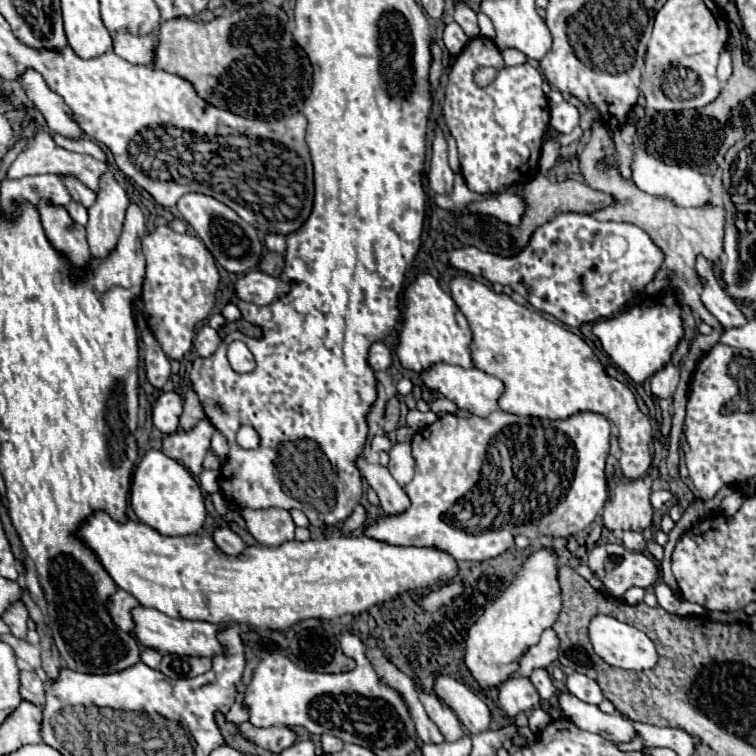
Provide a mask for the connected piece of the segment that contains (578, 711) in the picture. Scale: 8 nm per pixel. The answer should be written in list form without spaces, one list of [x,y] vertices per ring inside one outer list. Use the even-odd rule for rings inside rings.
[[[559,691],[557,693],[557,707],[577,727],[581,727],[585,731],[591,731],[591,733],[599,733],[605,739],[631,741],[633,735],[635,735],[633,725],[627,717],[617,715],[617,713],[607,715],[597,705],[583,703],[581,699],[575,699],[575,695],[571,695],[571,693],[561,693]]]

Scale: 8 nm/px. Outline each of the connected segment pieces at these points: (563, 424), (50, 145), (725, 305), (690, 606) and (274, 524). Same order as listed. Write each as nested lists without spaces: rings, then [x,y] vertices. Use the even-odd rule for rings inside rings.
[[[493,411],[487,417],[477,417],[477,415],[469,415],[469,417],[461,417],[461,415],[453,415],[447,413],[443,417],[439,417],[433,425],[425,427],[423,431],[415,433],[411,447],[413,447],[413,459],[415,459],[415,477],[403,487],[403,491],[407,493],[407,497],[411,499],[411,505],[407,511],[397,513],[397,515],[381,515],[379,519],[375,519],[373,523],[363,527],[363,535],[389,543],[389,545],[401,545],[401,547],[437,547],[443,549],[447,553],[451,553],[457,561],[485,561],[485,559],[493,559],[497,555],[501,555],[505,549],[509,549],[513,545],[513,537],[515,535],[525,535],[535,539],[537,535],[555,535],[555,537],[563,537],[563,535],[573,535],[581,529],[585,529],[587,525],[593,523],[593,519],[597,517],[597,513],[601,511],[603,503],[607,501],[607,483],[605,483],[605,459],[609,455],[609,439],[611,439],[611,431],[613,431],[613,423],[599,413],[591,413],[591,411],[581,411],[575,413],[567,419],[539,419],[539,417],[519,417],[519,415],[511,415],[505,411]],[[489,443],[513,443],[513,451],[517,453],[509,453],[511,457],[511,467],[507,471],[507,467],[501,465],[501,461],[493,461],[489,459]]]
[[[37,131],[33,143],[23,149],[17,159],[11,163],[9,171],[7,171],[7,179],[21,179],[27,175],[45,175],[45,173],[57,173],[57,175],[75,175],[75,179],[79,179],[85,187],[89,189],[97,189],[97,181],[99,175],[107,169],[107,164],[101,163],[87,154],[75,153],[59,147],[53,139],[49,139],[47,131]]]
[[[704,259],[706,263],[706,280],[704,285],[703,295],[701,301],[703,305],[709,309],[711,315],[717,317],[717,321],[725,327],[741,327],[747,323],[747,317],[743,315],[743,311],[735,305],[735,301],[723,291],[723,287],[719,285],[713,268],[710,269],[711,264]]]
[[[657,581],[655,583],[655,595],[657,595],[657,601],[659,605],[669,611],[669,613],[675,613],[679,617],[697,617],[697,615],[703,615],[705,609],[701,605],[695,605],[695,603],[687,603],[679,593],[675,593],[669,585],[665,585],[663,581]]]
[[[243,509],[243,519],[249,533],[267,547],[277,547],[285,541],[293,541],[295,523],[291,513],[285,509]]]

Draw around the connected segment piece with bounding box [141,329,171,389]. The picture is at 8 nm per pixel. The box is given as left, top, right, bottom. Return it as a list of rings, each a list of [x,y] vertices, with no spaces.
[[[149,329],[141,331],[141,339],[145,343],[145,371],[147,371],[147,379],[149,379],[149,383],[153,387],[161,389],[169,381],[169,373],[171,373],[169,359],[165,357],[163,349],[159,347],[157,339],[153,337],[153,333]]]

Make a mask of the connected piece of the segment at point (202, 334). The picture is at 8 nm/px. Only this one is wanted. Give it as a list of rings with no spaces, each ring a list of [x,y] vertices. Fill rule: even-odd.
[[[203,325],[203,327],[197,331],[195,339],[193,339],[193,347],[195,347],[195,353],[197,353],[199,357],[211,355],[211,353],[219,347],[219,343],[221,343],[219,333],[217,333],[215,329],[211,329],[209,325]]]

